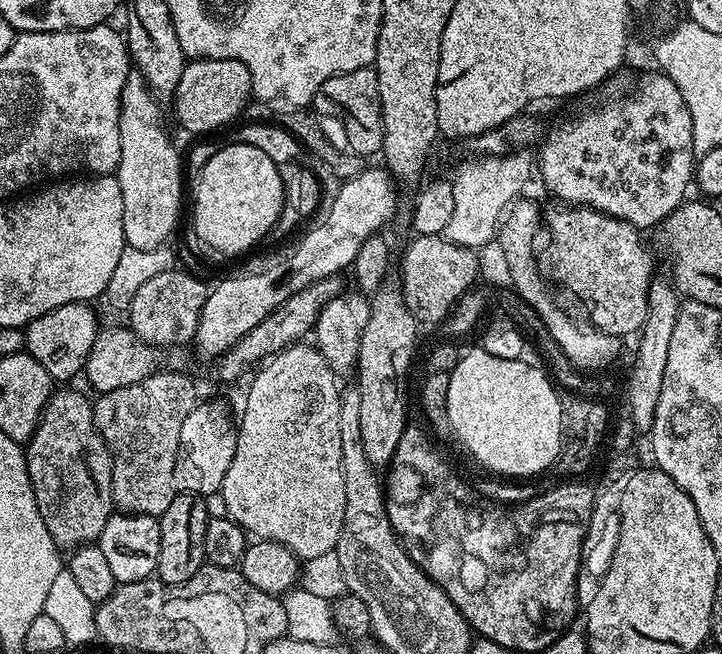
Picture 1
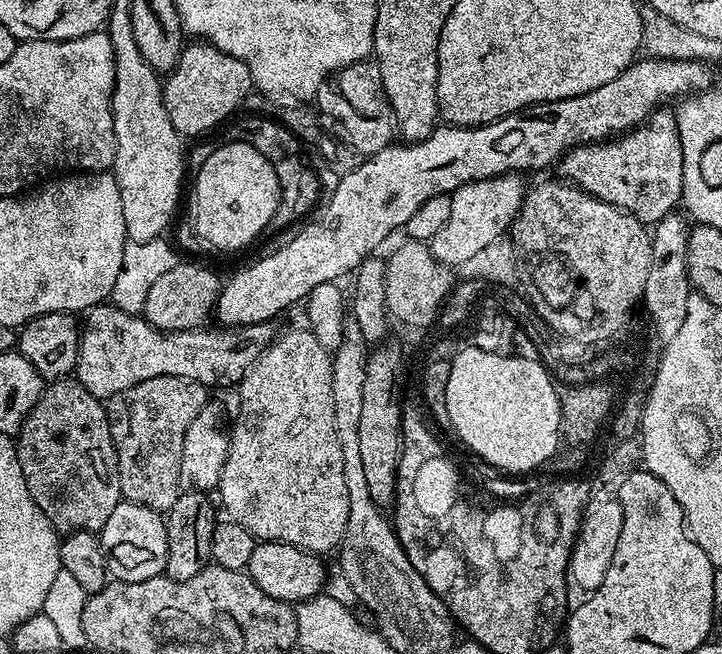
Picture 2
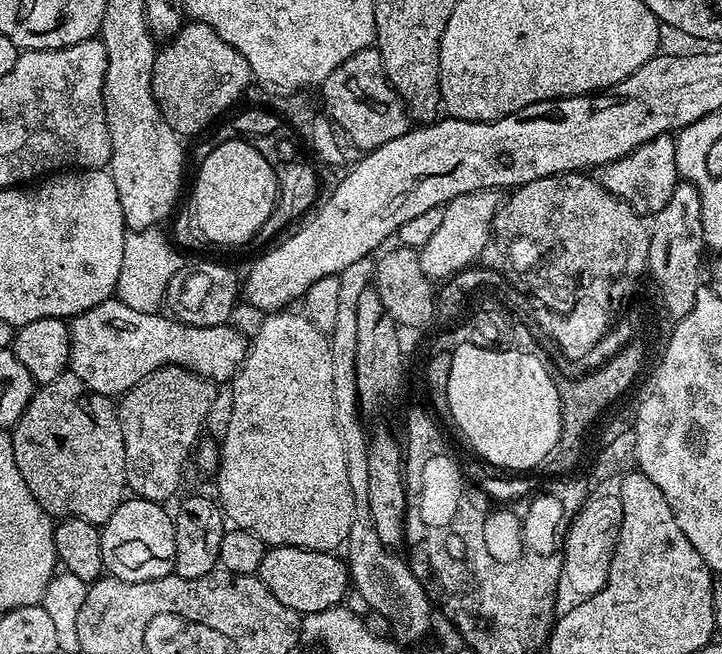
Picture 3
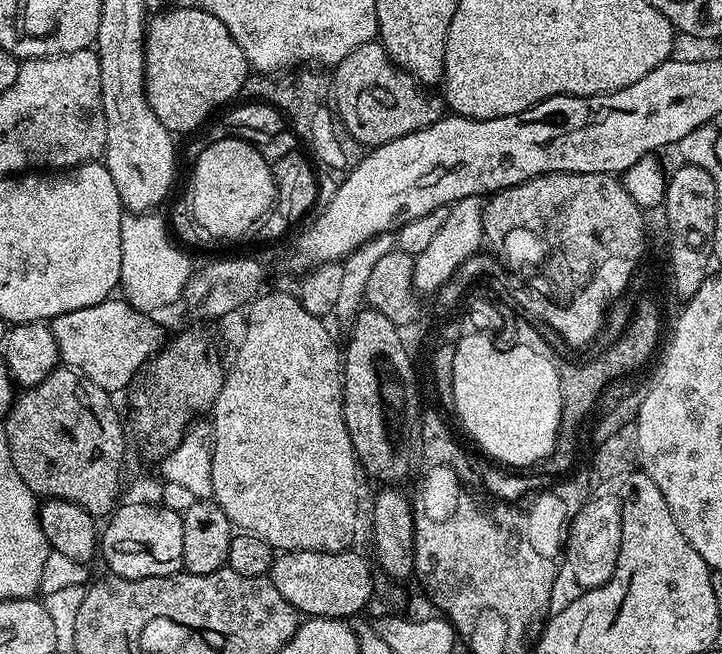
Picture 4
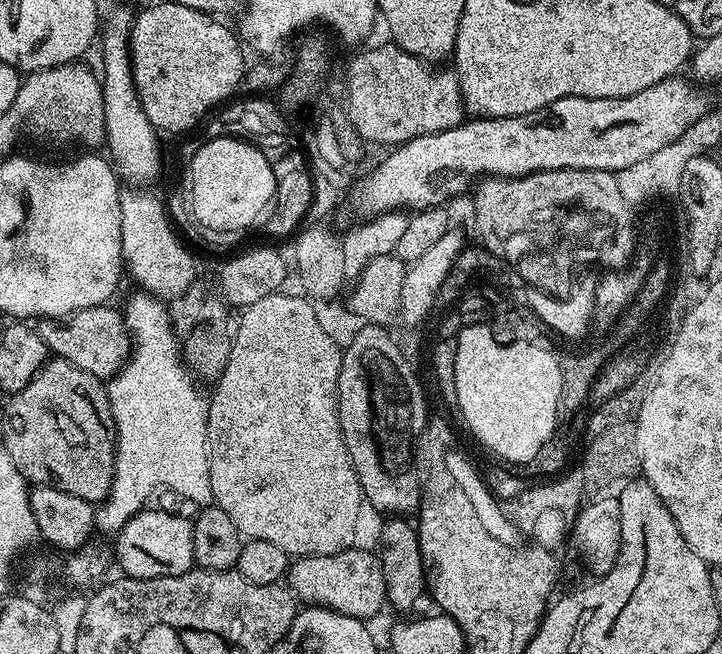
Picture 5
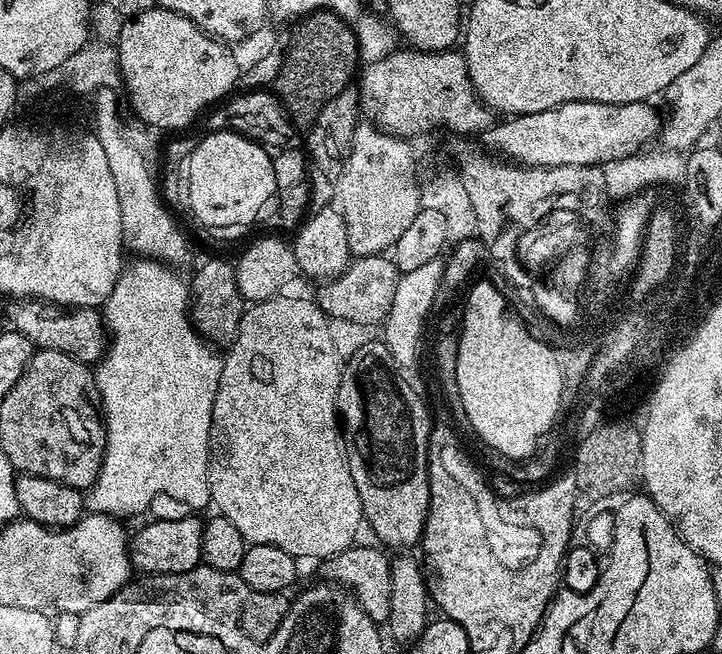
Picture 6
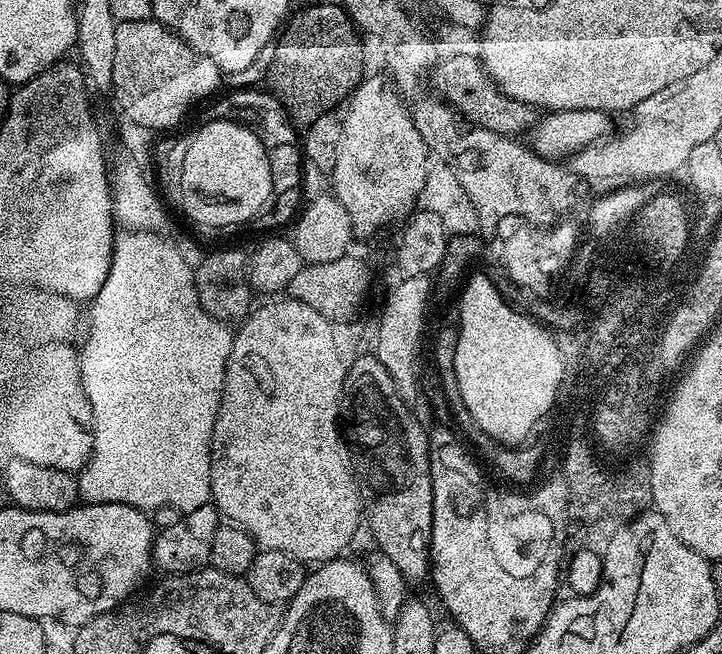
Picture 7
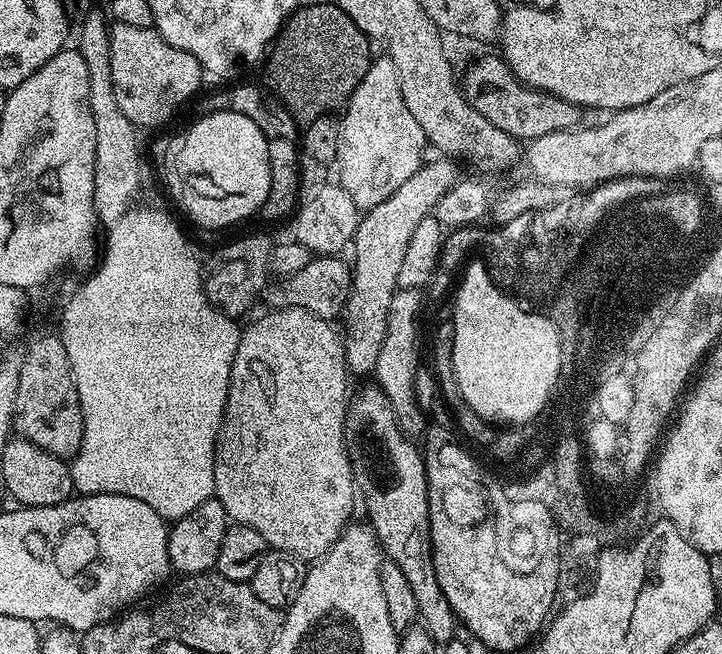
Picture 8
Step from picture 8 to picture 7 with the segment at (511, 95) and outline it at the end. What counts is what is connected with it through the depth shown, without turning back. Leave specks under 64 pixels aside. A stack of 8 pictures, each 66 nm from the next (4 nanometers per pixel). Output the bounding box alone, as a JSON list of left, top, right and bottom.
[435,55,538,137]

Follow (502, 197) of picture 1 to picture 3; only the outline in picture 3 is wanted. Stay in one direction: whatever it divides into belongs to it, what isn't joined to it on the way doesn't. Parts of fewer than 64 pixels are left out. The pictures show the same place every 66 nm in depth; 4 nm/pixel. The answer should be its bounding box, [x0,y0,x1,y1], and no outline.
[419,191,501,282]

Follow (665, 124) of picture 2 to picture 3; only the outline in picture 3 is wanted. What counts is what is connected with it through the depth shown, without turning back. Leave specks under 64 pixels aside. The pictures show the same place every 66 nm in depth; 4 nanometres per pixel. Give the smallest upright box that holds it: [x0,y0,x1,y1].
[598,135,678,214]

